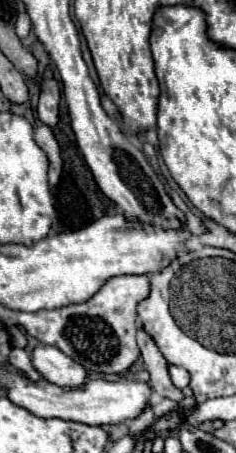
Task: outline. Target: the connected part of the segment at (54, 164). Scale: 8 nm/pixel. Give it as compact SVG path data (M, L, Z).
M37 126L35 128L35 142L47 152L49 158L49 182L51 186L57 186L59 176L61 176L61 168L63 168L63 160L61 160L61 148L55 140L55 134L51 130L51 126Z

